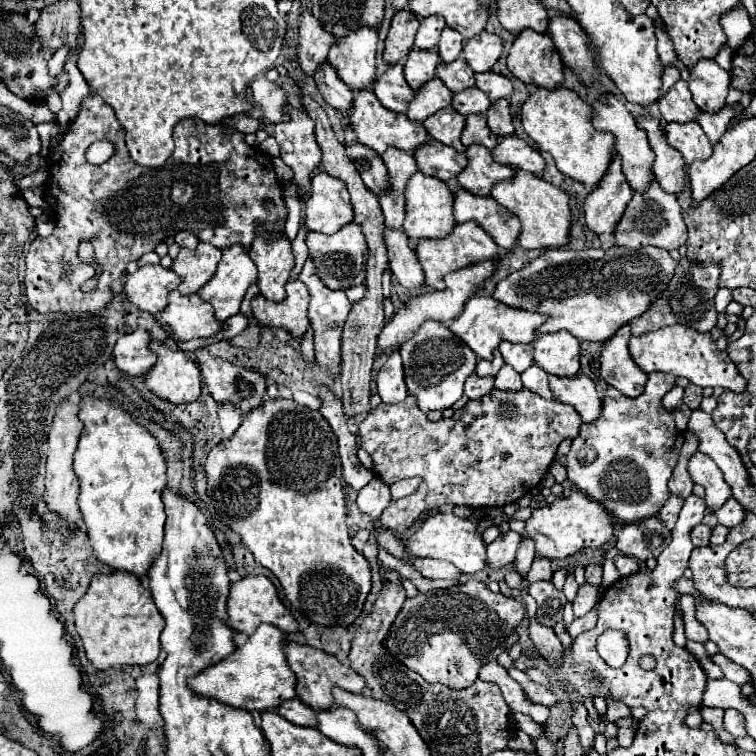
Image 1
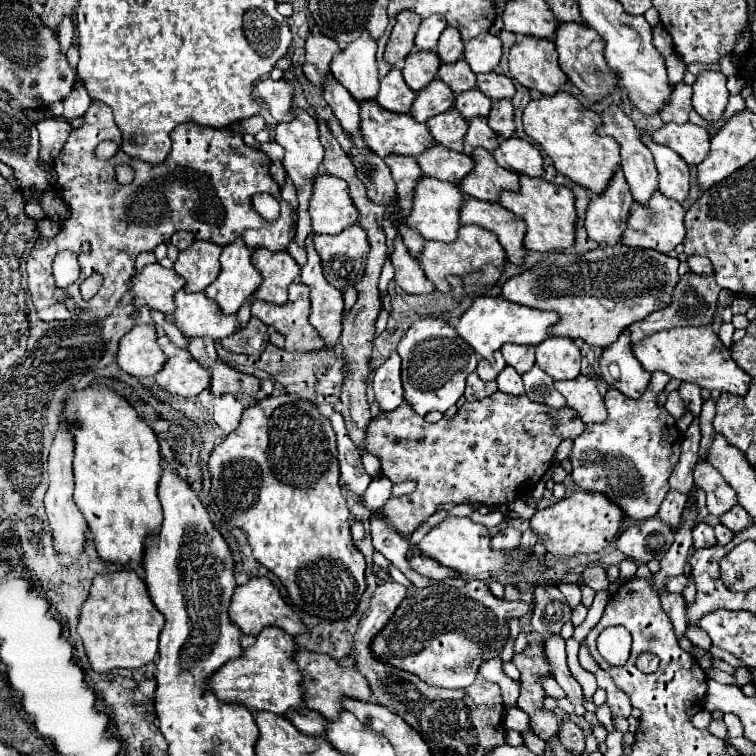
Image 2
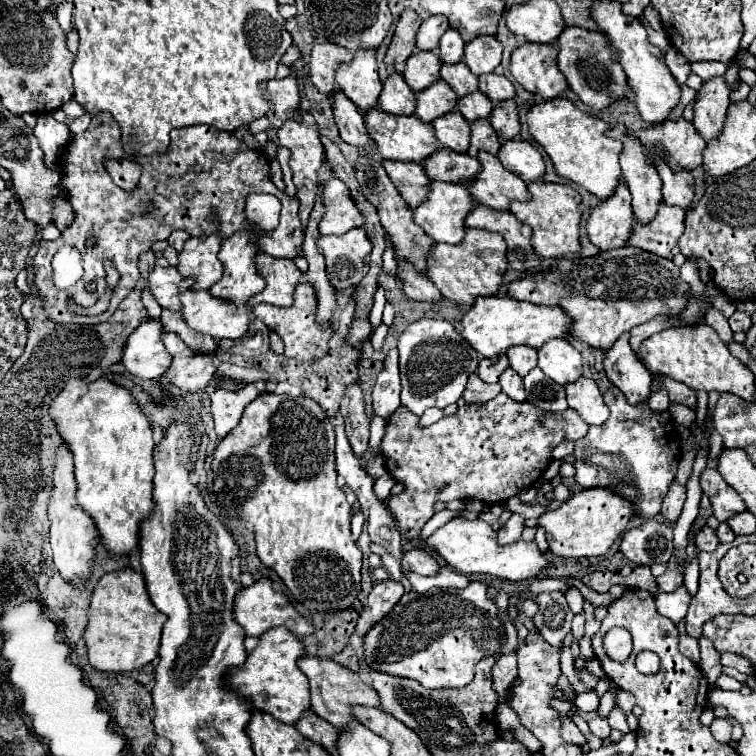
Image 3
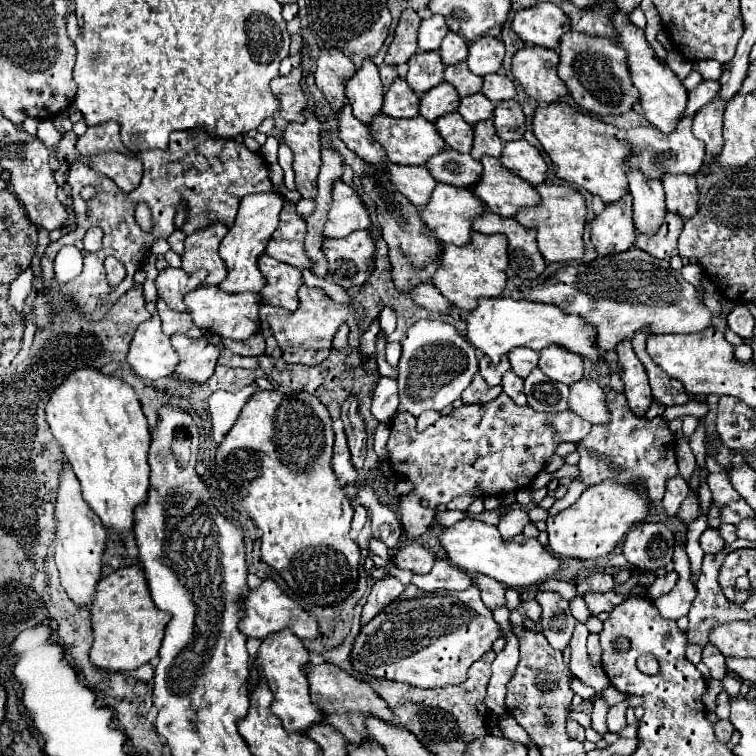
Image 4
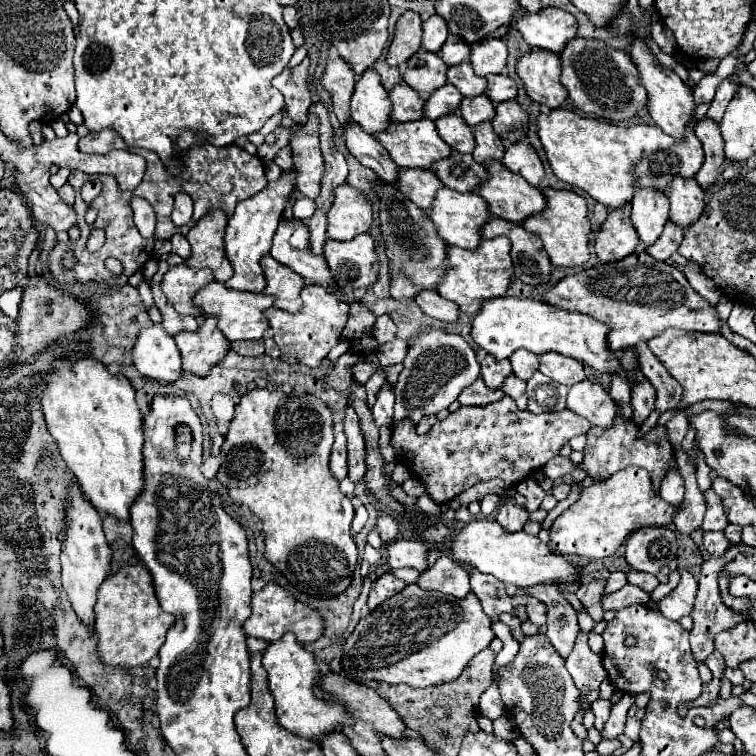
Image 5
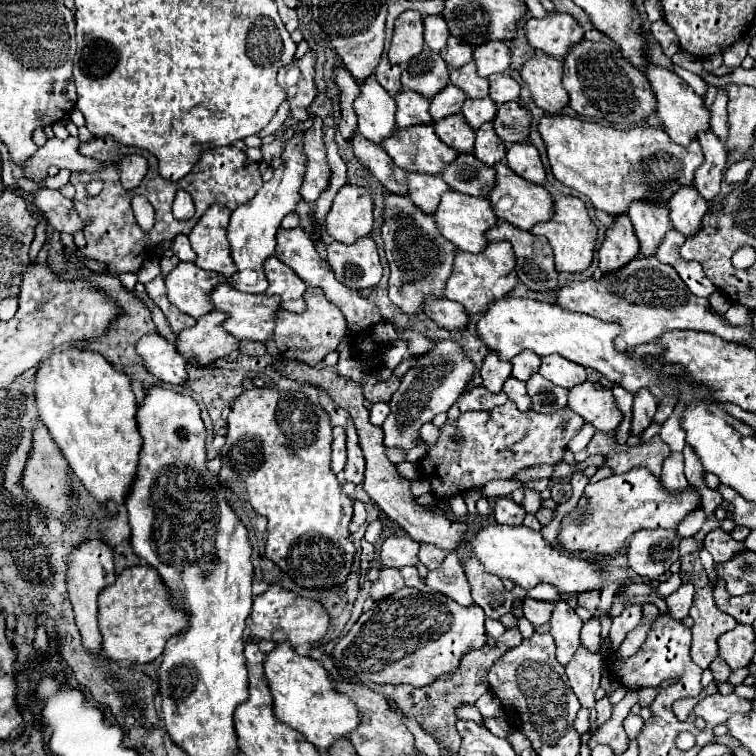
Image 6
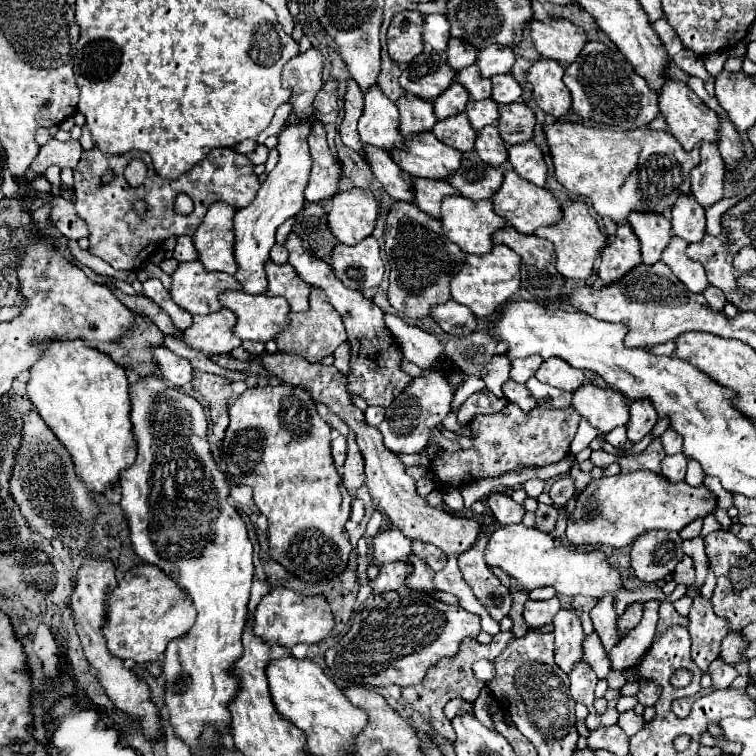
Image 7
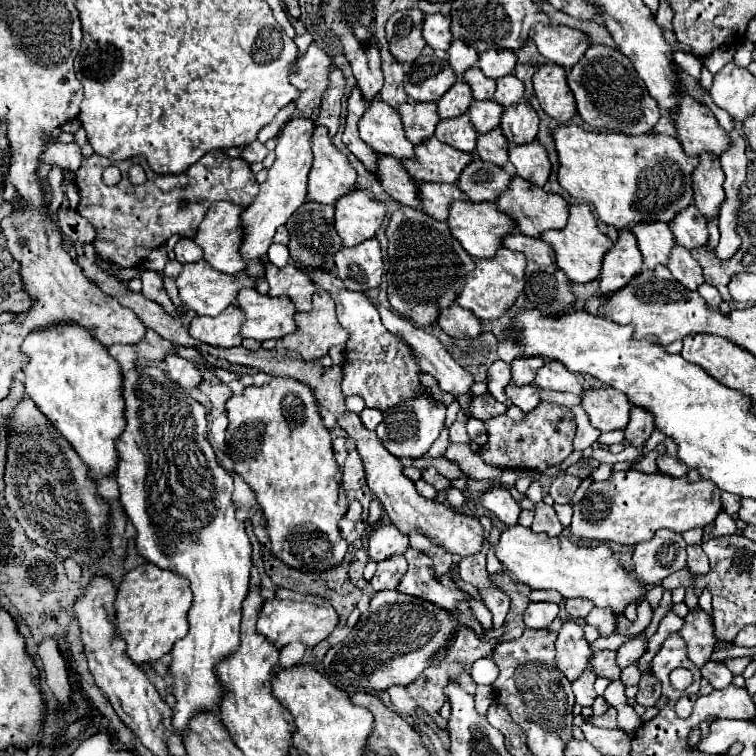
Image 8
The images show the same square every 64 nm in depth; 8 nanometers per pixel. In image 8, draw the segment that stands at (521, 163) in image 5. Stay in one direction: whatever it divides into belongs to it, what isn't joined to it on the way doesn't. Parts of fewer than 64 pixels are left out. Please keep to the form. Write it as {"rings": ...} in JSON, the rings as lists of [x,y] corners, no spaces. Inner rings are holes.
{"rings":[[[538,142],[514,146],[510,150],[510,164],[516,168],[516,176],[540,188],[546,184],[550,176],[550,168],[552,168],[546,150]]]}

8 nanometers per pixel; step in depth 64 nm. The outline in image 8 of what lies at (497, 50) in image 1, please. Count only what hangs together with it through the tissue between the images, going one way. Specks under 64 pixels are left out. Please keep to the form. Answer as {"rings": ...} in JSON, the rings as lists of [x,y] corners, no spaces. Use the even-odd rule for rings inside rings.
{"rings":[[[486,50],[480,54],[478,68],[488,78],[500,78],[512,74],[516,64],[516,54],[512,50]]]}

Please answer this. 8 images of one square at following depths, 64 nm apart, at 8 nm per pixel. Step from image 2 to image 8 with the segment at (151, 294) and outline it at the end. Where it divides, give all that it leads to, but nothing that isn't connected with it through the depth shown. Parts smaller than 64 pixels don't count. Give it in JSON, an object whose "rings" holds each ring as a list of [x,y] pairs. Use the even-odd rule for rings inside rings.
{"rings":[[[204,260],[192,262],[192,264],[184,264],[180,274],[176,276],[176,288],[178,288],[178,296],[182,300],[182,304],[196,312],[198,316],[208,314],[208,316],[216,316],[220,314],[224,308],[228,308],[234,300],[234,294],[242,288],[252,288],[254,282],[250,282],[250,278],[246,278],[244,272],[238,274],[222,274],[218,270],[212,270]]]}

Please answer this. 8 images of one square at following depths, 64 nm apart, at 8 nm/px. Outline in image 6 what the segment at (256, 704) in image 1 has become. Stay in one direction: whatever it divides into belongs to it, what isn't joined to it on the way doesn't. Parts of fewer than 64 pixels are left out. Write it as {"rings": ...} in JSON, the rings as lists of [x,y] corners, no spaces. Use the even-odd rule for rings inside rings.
{"rings":[[[288,640],[276,644],[276,648],[266,656],[264,670],[274,696],[276,720],[298,730],[318,750],[328,750],[336,738],[348,736],[358,726],[360,716],[354,702],[332,688],[332,682],[318,660],[300,656]]]}

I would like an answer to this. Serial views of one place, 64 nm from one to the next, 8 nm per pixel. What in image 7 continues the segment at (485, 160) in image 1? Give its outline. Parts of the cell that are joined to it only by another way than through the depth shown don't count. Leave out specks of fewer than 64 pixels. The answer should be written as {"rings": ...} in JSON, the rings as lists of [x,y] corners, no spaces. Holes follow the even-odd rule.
{"rings":[[[512,168],[504,170],[504,182],[502,182],[500,190],[492,196],[492,202],[494,202],[494,212],[498,216],[502,216],[510,226],[514,226],[522,234],[534,234],[536,228],[550,226],[550,224],[558,222],[560,216],[562,216],[560,200],[556,200],[550,194],[550,190],[538,188],[532,182],[526,182]]]}

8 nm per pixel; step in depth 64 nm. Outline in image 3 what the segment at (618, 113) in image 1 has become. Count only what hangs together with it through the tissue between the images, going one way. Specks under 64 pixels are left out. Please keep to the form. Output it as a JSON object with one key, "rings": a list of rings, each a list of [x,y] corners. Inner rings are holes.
{"rings":[[[622,122],[612,126],[606,134],[624,144],[624,150],[620,154],[620,166],[622,166],[622,176],[632,194],[632,208],[636,220],[650,222],[650,218],[654,218],[658,210],[658,202],[662,200],[660,194],[662,182],[658,172],[652,166],[646,150],[642,148],[642,142],[630,136],[628,128]]]}

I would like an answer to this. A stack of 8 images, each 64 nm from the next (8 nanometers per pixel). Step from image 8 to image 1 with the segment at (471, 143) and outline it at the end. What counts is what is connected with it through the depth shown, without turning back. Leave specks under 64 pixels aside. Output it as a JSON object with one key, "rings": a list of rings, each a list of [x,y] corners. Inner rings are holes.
{"rings":[[[442,108],[426,118],[422,124],[434,140],[452,146],[458,152],[464,152],[464,146],[460,142],[460,134],[464,130],[464,116],[458,114],[454,108]]]}

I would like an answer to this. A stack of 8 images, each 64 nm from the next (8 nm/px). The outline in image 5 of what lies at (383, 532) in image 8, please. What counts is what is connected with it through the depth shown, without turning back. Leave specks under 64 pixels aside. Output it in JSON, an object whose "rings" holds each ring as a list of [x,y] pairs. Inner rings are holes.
{"rings":[[[394,540],[386,546],[386,558],[390,568],[416,568],[428,570],[428,550],[418,540]]]}

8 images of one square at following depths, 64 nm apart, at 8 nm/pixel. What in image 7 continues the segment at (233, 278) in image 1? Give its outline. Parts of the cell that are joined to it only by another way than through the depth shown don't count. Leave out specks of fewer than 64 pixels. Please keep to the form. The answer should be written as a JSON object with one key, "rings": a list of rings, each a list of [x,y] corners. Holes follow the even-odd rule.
{"rings":[[[288,124],[280,136],[276,150],[280,152],[280,160],[276,168],[268,174],[266,182],[262,182],[260,190],[256,192],[256,198],[246,208],[236,210],[234,216],[234,256],[238,262],[238,272],[234,278],[240,282],[242,290],[248,294],[262,294],[268,288],[264,264],[270,258],[270,250],[276,244],[276,230],[278,226],[290,218],[296,216],[304,206],[304,188],[308,182],[308,174],[312,168],[312,158],[308,152],[306,138],[310,134],[310,126],[300,124]]]}

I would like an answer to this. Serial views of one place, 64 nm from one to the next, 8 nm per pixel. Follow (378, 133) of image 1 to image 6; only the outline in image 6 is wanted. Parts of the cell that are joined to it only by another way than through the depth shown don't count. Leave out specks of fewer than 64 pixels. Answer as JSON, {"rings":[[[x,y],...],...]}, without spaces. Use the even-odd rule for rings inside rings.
{"rings":[[[432,124],[400,128],[388,136],[382,146],[394,164],[406,172],[442,174],[444,164],[458,156],[458,152],[454,152],[436,136]]]}

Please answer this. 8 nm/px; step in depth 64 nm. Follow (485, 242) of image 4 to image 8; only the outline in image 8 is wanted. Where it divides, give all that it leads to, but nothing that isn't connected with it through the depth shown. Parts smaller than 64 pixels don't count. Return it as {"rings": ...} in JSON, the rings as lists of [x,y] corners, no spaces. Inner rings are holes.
{"rings":[[[498,248],[494,258],[474,258],[474,264],[476,264],[476,268],[470,274],[466,274],[464,286],[458,292],[456,304],[472,310],[474,316],[480,320],[500,318],[504,314],[504,310],[514,304],[514,300],[518,298],[518,294],[524,288],[526,258],[522,252]]]}

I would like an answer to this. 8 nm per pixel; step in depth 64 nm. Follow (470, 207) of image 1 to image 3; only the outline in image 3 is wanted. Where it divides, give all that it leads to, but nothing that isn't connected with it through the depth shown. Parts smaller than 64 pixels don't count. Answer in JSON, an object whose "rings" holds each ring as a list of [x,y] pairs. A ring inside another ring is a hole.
{"rings":[[[474,204],[470,214],[464,218],[468,228],[484,228],[488,232],[500,232],[508,244],[508,264],[518,272],[530,272],[538,268],[540,260],[530,246],[530,228],[516,220],[512,212],[494,210],[482,204]]]}

